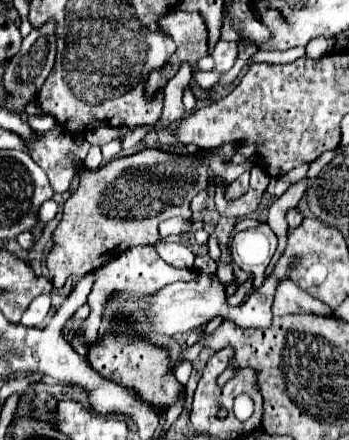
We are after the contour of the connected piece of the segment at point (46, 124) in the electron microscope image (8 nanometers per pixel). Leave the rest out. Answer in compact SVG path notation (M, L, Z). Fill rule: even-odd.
M34 114L34 116L28 116L28 124L38 130L38 132L48 132L52 128L56 128L56 122L54 118L50 118L48 114Z

